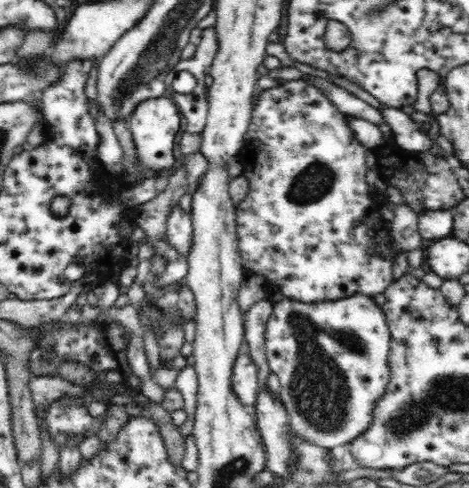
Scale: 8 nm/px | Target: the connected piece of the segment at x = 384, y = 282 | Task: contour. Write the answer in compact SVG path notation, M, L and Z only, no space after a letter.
M297 79L283 81L278 87L260 91L257 97L248 131L245 132L244 146L237 153L236 159L242 164L242 175L248 180L248 193L245 200L236 204L236 233L238 250L244 269L263 276L268 283L281 292L285 298L303 303L316 303L325 300L341 300L349 296L365 295L373 299L377 294L384 294L393 282L393 265L398 256L390 233L392 223L383 220L380 206L386 201L386 195L379 195L367 183L367 156L369 149L363 146L349 128L348 119L327 95L317 87Z

